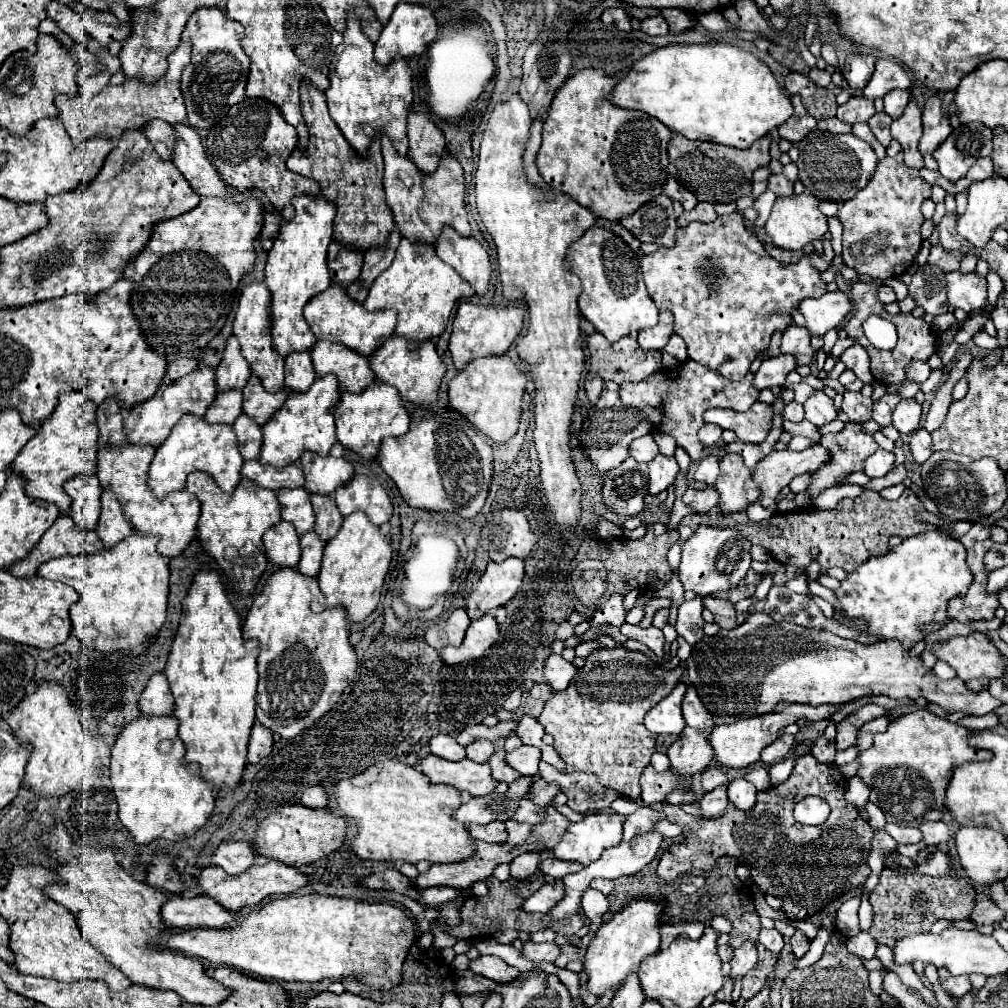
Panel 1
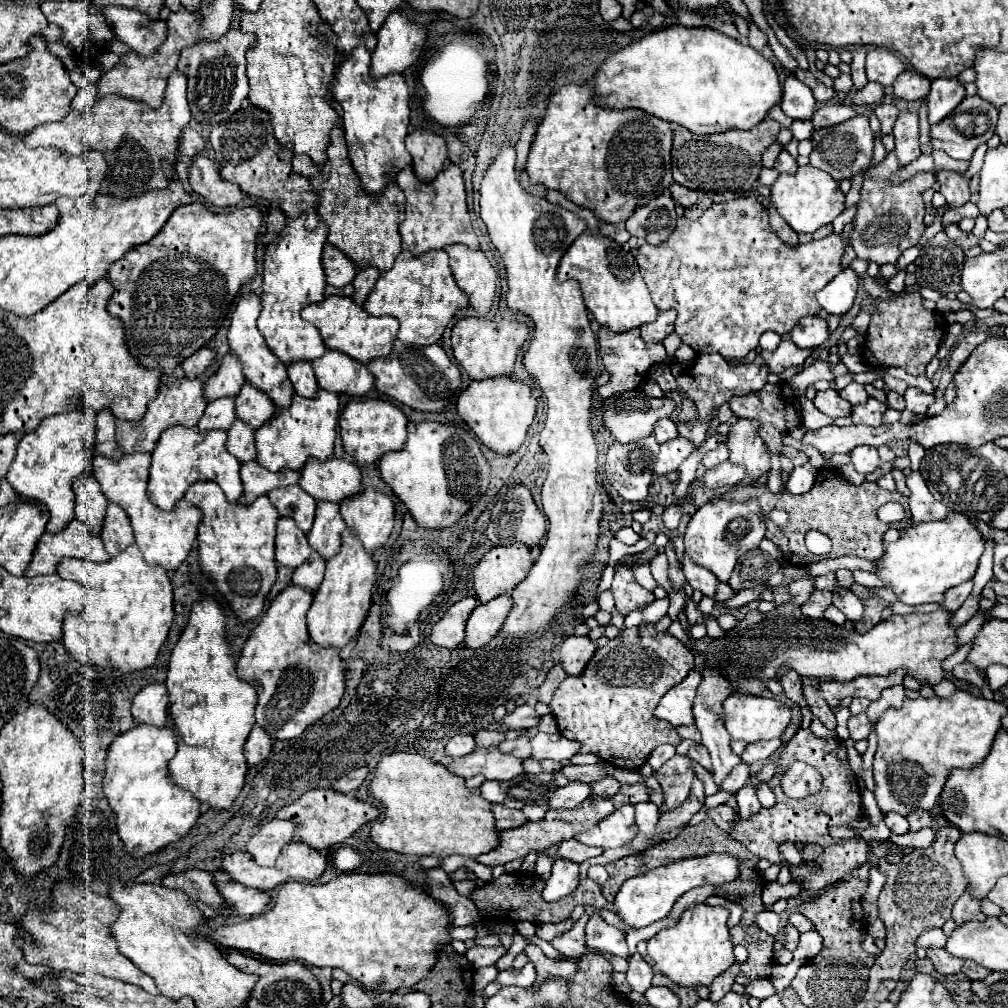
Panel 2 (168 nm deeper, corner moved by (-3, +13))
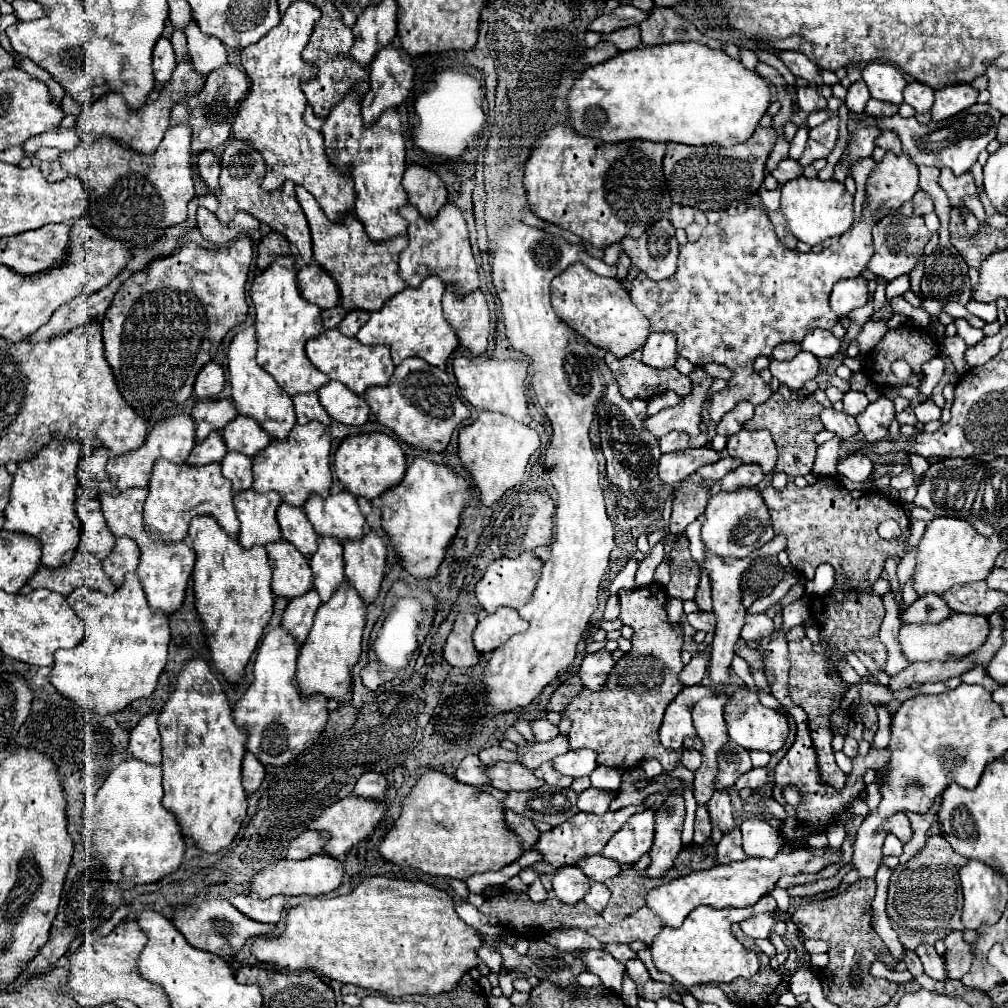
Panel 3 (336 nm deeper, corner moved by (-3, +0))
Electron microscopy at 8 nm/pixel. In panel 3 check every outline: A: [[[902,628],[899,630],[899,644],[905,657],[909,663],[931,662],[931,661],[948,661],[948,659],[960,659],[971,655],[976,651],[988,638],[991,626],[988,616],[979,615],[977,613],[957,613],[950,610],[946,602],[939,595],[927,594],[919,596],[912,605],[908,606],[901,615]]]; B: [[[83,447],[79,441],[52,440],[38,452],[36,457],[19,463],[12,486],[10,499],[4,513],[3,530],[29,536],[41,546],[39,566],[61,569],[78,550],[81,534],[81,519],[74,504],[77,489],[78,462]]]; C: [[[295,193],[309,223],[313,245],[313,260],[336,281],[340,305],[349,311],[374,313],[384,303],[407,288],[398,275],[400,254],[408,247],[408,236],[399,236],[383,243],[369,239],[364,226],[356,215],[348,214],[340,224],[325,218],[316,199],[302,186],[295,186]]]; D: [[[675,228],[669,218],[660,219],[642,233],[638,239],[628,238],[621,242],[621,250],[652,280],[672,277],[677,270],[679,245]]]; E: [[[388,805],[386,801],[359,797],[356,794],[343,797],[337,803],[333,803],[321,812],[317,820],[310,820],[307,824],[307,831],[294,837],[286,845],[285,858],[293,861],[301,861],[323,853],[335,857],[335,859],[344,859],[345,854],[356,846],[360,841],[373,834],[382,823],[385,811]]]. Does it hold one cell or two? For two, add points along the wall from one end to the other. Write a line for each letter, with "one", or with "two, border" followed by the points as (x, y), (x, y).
A: two, border (951, 610), (947, 616), (938, 622), (910, 622), (903, 624)
B: one
C: one
D: one
E: two, border (307, 830), (324, 830), (329, 835), (323, 847), (323, 852)

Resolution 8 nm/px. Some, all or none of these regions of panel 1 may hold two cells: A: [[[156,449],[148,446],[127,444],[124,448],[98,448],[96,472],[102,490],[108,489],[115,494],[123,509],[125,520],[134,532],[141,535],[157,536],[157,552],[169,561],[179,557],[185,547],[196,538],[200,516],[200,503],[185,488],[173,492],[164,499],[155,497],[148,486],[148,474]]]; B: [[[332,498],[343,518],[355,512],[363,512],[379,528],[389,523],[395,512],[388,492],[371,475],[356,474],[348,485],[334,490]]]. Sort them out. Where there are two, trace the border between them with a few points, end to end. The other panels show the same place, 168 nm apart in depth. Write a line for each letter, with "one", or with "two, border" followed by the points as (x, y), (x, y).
A: one
B: one

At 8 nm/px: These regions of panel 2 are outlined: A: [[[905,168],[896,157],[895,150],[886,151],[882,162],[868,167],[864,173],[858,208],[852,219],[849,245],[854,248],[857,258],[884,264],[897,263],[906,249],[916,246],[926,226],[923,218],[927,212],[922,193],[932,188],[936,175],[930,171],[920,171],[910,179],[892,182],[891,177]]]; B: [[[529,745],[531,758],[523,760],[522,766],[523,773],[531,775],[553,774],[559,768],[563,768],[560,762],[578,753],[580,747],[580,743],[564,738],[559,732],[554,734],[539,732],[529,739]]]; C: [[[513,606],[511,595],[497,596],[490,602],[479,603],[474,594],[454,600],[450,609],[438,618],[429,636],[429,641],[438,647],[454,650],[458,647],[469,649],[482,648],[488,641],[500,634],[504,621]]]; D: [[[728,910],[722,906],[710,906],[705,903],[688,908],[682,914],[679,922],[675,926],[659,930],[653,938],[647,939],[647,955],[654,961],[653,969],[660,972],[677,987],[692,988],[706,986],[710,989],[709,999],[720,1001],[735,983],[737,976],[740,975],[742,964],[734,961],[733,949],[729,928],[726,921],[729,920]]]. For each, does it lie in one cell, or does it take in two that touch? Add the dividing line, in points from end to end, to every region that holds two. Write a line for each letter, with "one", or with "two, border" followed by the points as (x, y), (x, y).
A: one
B: two, border (531, 758), (548, 758), (559, 762)
C: two, border (479, 603), (466, 620), (462, 641), (463, 646)
D: two, border (734, 963), (720, 973), (706, 986)

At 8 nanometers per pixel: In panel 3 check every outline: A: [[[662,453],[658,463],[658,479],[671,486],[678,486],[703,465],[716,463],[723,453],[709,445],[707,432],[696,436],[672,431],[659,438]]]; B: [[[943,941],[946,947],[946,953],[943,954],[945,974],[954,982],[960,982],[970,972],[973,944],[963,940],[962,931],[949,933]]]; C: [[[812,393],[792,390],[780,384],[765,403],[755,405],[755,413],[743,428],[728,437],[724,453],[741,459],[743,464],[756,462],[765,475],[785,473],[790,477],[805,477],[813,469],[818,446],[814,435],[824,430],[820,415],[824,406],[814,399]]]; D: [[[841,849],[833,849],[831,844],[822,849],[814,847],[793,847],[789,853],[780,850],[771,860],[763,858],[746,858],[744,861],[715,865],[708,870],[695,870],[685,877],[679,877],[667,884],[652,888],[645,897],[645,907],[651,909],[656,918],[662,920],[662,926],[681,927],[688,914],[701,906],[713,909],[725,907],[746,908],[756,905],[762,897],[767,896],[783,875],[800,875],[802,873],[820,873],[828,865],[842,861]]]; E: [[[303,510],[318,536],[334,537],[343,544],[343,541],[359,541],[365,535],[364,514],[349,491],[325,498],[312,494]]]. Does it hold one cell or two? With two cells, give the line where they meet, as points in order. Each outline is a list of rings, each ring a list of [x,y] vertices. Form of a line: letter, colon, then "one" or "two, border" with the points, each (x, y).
A: two, border (708, 445), (689, 447), (662, 454)
B: one
C: two, border (742, 428), (766, 429), (769, 432), (777, 451), (772, 473)
D: one
E: one

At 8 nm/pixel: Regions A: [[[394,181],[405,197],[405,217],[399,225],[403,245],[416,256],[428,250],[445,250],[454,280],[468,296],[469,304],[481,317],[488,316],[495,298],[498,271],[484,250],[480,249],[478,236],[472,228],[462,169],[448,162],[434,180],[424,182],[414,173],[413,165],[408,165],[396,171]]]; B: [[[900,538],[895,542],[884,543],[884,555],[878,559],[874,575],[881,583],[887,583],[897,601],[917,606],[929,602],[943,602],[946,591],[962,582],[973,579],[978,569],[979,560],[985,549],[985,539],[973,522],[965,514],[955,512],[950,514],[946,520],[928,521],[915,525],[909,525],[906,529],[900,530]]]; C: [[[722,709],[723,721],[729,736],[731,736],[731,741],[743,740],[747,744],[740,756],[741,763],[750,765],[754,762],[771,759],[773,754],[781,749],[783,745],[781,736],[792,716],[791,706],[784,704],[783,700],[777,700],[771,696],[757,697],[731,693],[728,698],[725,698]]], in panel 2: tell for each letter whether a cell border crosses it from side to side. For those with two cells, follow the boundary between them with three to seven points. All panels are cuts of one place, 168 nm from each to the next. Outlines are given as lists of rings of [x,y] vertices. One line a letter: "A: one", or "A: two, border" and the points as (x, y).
A: two, border (479, 247), (472, 248), (465, 243), (450, 243), (442, 248)
B: one
C: two, border (780, 737), (763, 739), (747, 744)

